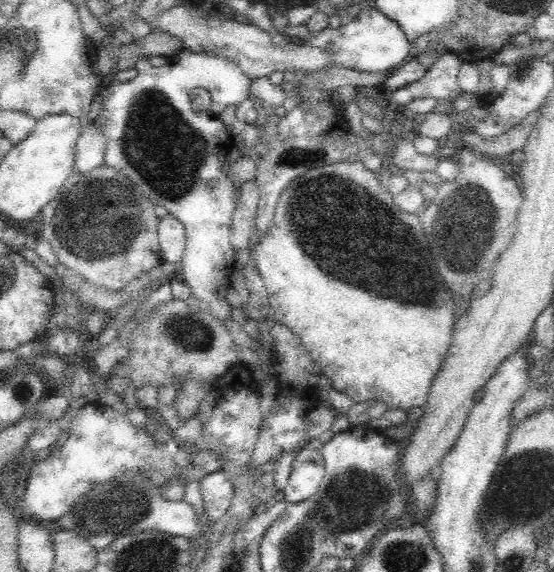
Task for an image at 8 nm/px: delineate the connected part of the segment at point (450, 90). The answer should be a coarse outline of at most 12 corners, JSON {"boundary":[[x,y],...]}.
{"boundary":[[444,53],[423,78],[388,92],[400,110],[416,98],[453,102],[464,60]]}

